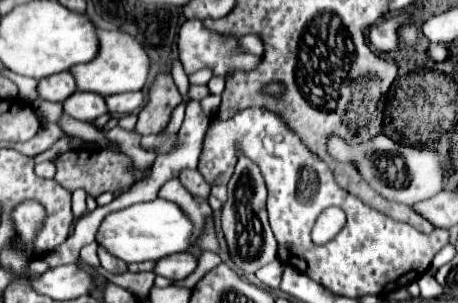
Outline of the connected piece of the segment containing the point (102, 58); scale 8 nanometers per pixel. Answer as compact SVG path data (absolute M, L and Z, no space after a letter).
M97 29L97 35L99 35L97 59L83 65L75 65L71 69L77 87L81 91L93 91L103 97L109 97L113 93L125 93L125 91L141 91L147 85L149 71L151 71L151 59L141 47L141 43L129 33L121 33L121 31Z

